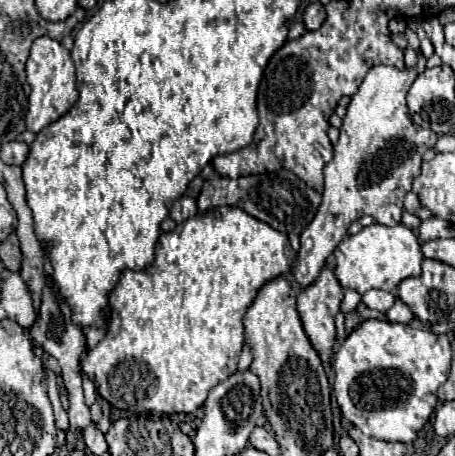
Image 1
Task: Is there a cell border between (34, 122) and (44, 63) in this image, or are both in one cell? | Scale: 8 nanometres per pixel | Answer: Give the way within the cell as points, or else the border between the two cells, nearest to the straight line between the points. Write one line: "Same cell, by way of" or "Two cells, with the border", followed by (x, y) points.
Same cell, by way of (37, 100)

